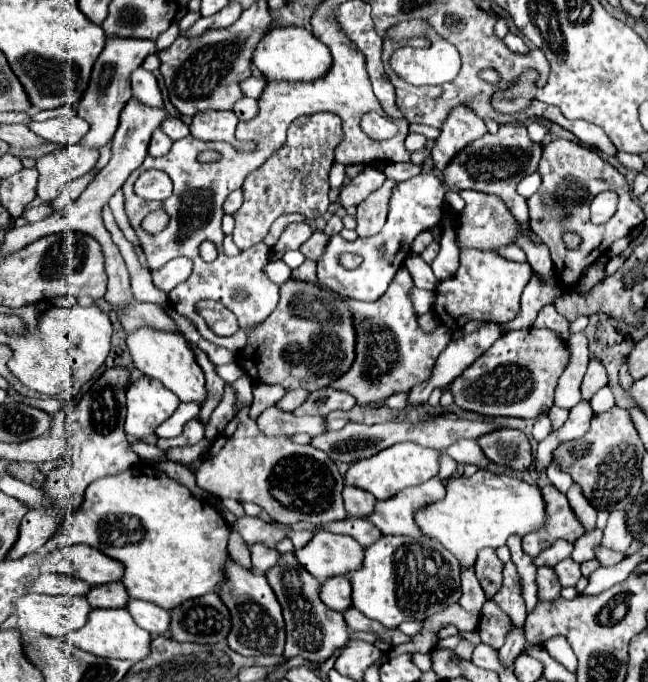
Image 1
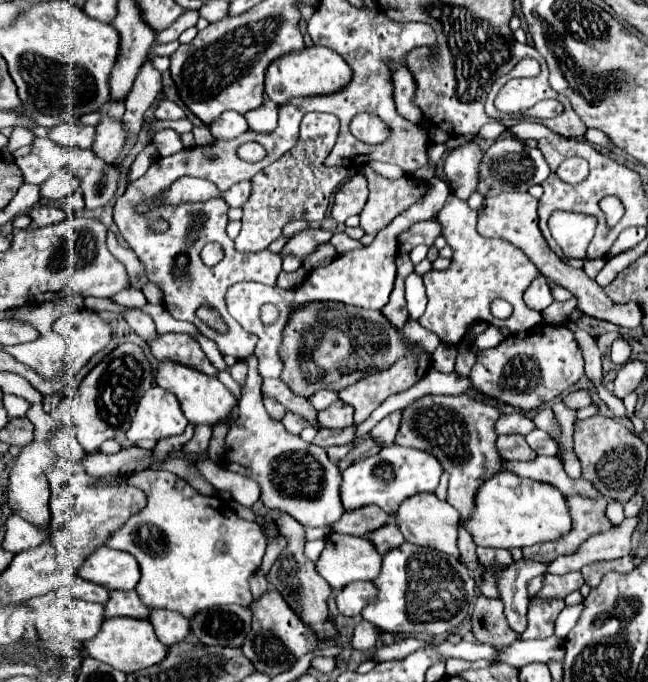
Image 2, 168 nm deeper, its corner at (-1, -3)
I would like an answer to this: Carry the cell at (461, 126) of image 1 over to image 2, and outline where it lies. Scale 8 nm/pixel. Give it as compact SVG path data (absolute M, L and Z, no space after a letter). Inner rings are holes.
M477 140L465 142L465 144L453 148L451 152L447 152L443 172L447 176L451 192L457 198L467 200L475 192L477 166L479 166L481 158L483 158L483 150L479 148Z

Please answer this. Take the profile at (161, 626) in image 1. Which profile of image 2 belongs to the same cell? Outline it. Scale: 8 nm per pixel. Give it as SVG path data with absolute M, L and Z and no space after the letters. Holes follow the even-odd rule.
M151 610L153 616L149 616L149 622L153 624L153 630L157 634L157 640L165 646L173 646L177 642L183 642L189 636L189 620L173 610Z

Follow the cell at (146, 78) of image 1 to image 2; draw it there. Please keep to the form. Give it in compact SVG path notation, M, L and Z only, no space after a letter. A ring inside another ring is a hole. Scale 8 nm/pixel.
M161 98L157 102L157 108L155 108L153 114L159 120L179 120L179 118L185 118L185 112L175 102L171 102L167 98Z

